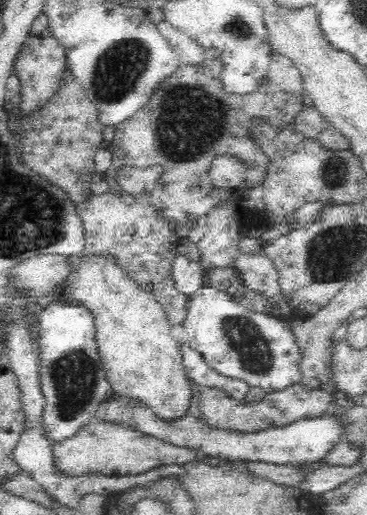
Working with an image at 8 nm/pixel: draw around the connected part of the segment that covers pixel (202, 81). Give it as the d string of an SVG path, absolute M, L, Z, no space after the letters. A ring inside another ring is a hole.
M207 50L204 63L188 65L167 76L144 106L115 126L115 135L110 144L113 161L104 173L112 192L120 192L115 178L120 167L148 168L159 164L163 171L148 202L173 225L176 222L192 225L198 217L206 217L221 201L230 202L230 194L224 189L216 189L209 173L213 160L224 155L240 157L247 164L249 178L242 191L247 195L257 192L258 185L267 173L269 160L247 135L247 122L252 117L260 117L280 127L292 124L304 108L306 94L302 86L303 78L296 65L286 56L271 53L269 69L260 88L240 96L228 94L223 89L219 77L221 67L218 51ZM186 104L190 104L190 108Z

